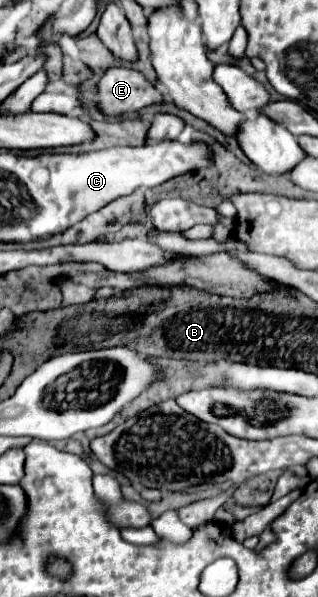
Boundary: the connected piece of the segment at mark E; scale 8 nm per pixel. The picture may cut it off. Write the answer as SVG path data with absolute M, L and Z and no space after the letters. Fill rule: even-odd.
M111 68L101 78L95 100L105 114L119 116L159 104L165 98L143 74L129 68Z

